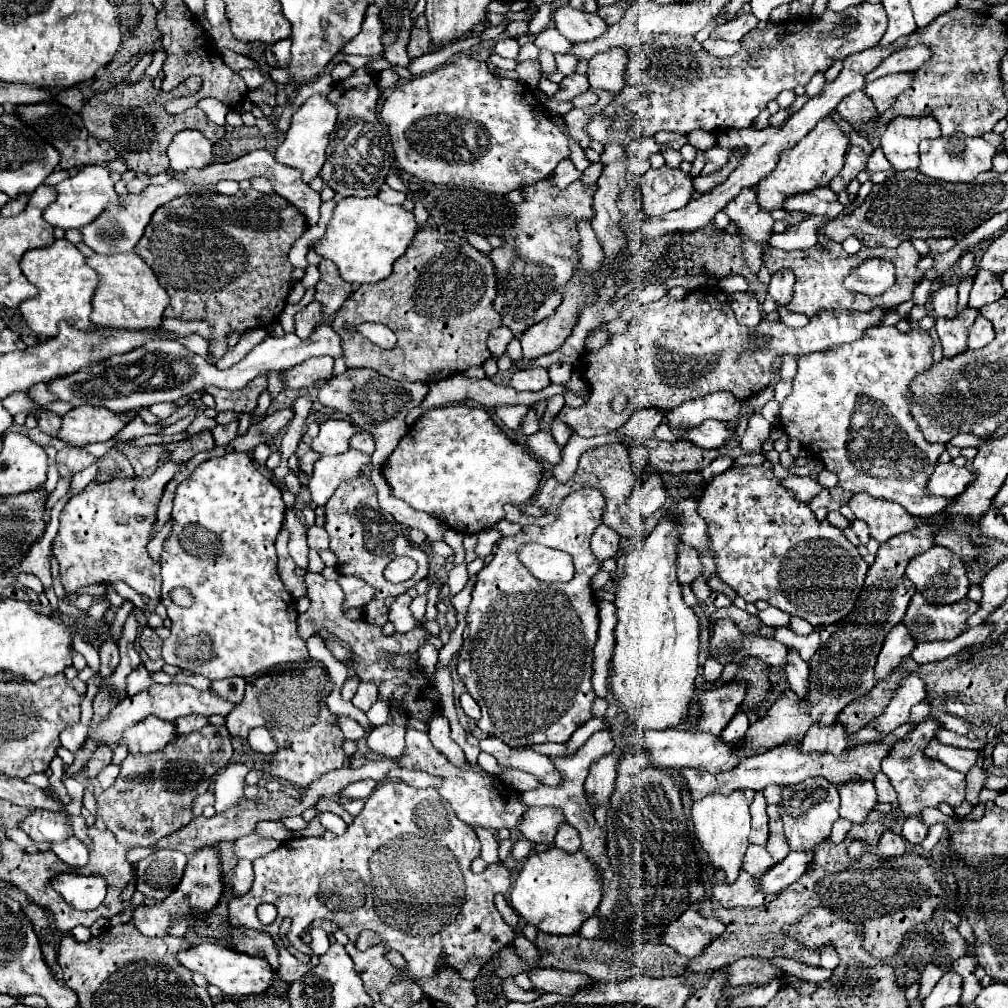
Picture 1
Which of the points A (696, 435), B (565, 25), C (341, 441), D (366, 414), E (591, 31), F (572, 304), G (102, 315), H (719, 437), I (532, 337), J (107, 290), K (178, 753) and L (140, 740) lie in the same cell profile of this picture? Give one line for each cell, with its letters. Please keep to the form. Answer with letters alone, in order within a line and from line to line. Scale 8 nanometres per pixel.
A H
B E
C
D
F I
G J
K
L

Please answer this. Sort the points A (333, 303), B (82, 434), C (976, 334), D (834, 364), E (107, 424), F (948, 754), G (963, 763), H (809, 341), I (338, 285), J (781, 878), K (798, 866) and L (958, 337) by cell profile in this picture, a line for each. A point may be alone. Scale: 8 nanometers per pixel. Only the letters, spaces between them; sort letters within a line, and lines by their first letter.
A I
B E
C
D
F G
H
J K
L

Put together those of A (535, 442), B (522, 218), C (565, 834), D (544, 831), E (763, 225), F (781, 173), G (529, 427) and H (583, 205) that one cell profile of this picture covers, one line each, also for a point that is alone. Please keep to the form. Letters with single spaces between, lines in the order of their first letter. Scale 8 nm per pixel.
A
B H
C
D
E
F
G

